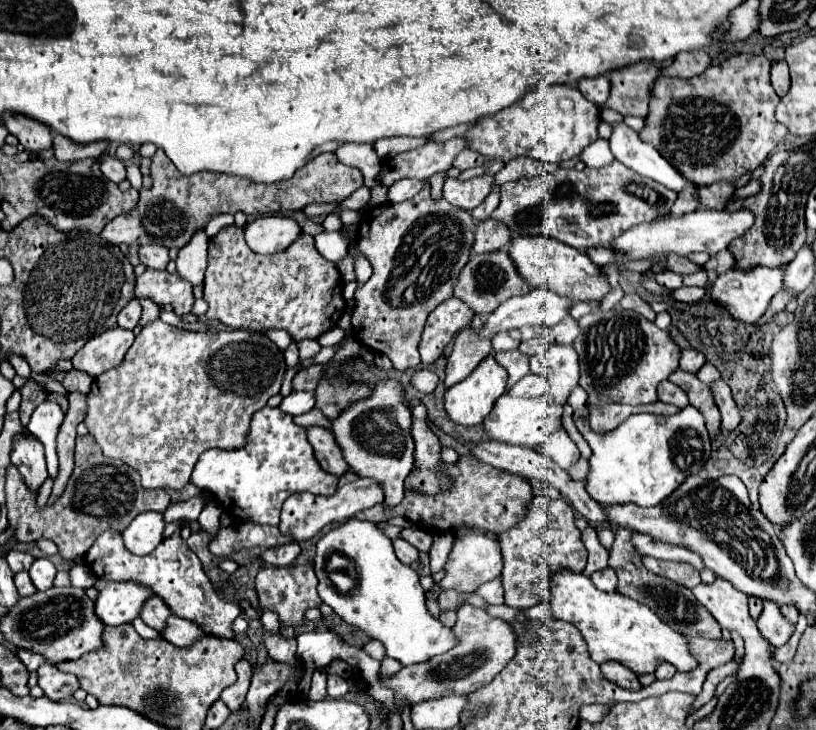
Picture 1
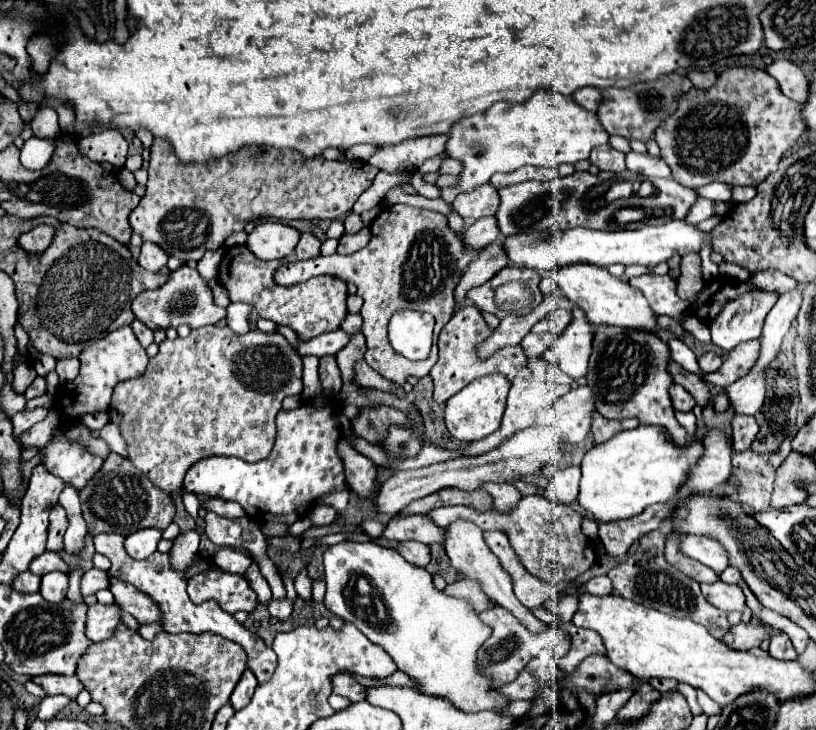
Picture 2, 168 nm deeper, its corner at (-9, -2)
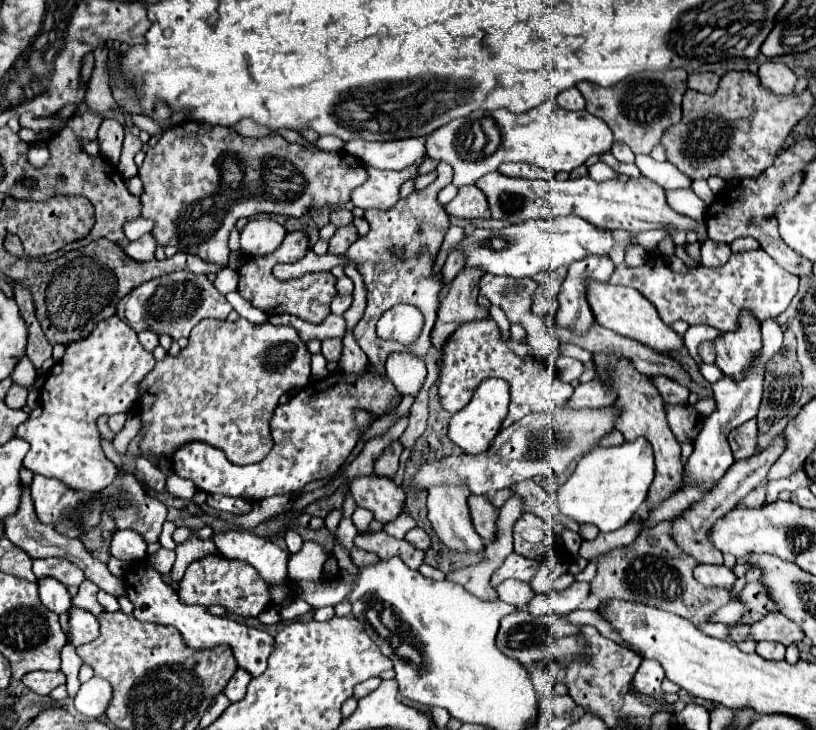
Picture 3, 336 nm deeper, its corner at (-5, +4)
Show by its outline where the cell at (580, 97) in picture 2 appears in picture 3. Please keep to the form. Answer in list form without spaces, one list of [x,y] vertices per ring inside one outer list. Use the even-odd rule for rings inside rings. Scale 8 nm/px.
[[[573,87],[563,91],[559,97],[555,97],[555,103],[567,111],[583,111],[585,109],[585,99],[583,95]]]

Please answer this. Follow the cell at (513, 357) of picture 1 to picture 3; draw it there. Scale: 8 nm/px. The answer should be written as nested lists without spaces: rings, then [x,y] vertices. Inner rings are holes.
[[[493,319],[489,321],[471,321],[461,325],[445,343],[443,361],[439,365],[439,395],[441,405],[446,411],[456,413],[471,399],[477,386],[487,377],[499,377],[509,381],[529,381],[547,367],[539,359],[521,359],[515,355],[499,337],[499,327]]]

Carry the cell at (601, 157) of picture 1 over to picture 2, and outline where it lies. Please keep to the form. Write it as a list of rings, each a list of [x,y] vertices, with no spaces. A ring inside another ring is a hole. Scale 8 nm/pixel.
[[[603,145],[603,147],[595,147],[591,151],[591,163],[597,165],[601,171],[613,171],[613,173],[621,173],[625,169],[625,153],[613,149],[611,145]]]

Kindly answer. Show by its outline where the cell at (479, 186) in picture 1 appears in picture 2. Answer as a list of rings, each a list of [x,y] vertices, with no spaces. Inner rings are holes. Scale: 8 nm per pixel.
[[[489,183],[479,185],[473,191],[461,193],[453,201],[453,209],[463,219],[479,219],[485,215],[495,215],[497,207],[499,207],[499,193]]]

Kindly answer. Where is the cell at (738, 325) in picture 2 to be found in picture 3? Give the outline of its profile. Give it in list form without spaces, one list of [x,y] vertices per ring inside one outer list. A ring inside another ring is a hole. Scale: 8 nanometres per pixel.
[[[743,311],[739,315],[739,329],[717,337],[715,349],[717,349],[715,363],[723,371],[723,375],[735,381],[743,381],[745,371],[761,355],[759,323],[747,311]]]

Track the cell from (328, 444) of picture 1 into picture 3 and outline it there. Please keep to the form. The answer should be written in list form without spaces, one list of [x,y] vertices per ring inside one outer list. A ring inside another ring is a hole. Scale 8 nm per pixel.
[[[357,477],[351,481],[351,495],[383,525],[397,519],[405,509],[405,491],[387,477]]]

